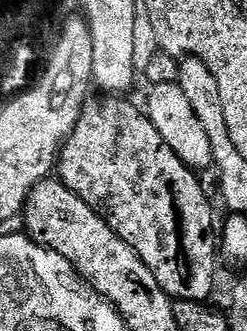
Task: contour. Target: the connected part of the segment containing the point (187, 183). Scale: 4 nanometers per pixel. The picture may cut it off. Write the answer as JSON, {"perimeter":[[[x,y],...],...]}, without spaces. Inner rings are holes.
{"perimeter":[[[99,97],[103,99],[92,98],[86,102],[83,112],[79,115],[77,125],[73,129],[73,133],[67,138],[67,142],[63,144],[59,158],[57,160],[57,175],[65,186],[72,191],[77,197],[81,197],[81,201],[85,201],[89,206],[100,212],[108,225],[113,229],[113,233],[117,233],[117,237],[121,241],[125,241],[137,253],[137,257],[141,257],[141,261],[145,261],[145,265],[153,273],[153,277],[157,277],[157,285],[161,285],[161,289],[172,300],[188,299],[189,301],[197,301],[198,303],[210,300],[212,297],[211,290],[215,287],[215,261],[217,265],[217,243],[211,240],[211,203],[207,200],[207,195],[203,192],[203,187],[199,184],[199,179],[194,175],[192,168],[184,163],[183,158],[177,153],[173,153],[173,149],[169,149],[169,145],[165,145],[165,137],[161,137],[161,133],[157,133],[157,129],[147,118],[142,110],[139,111],[131,103],[126,103],[123,97]]]}

